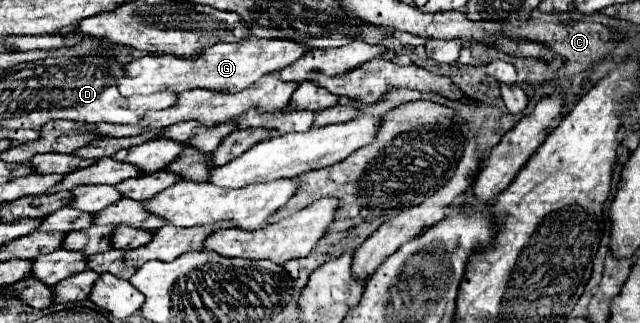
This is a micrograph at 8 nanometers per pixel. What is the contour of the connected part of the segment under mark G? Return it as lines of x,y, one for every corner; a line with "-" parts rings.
248,36
248,38
242,38
240,42
230,42
230,44
220,42
216,46
210,46
208,50
202,50
194,58
174,58
174,54
152,54
124,66
126,76
118,80
118,90
122,96
152,94
164,88
170,88
174,92
184,92
190,88
236,92
252,86
254,82
260,80
260,76
268,72
276,72
290,66
306,52
308,48
292,40
280,40
280,38
268,40
268,38

